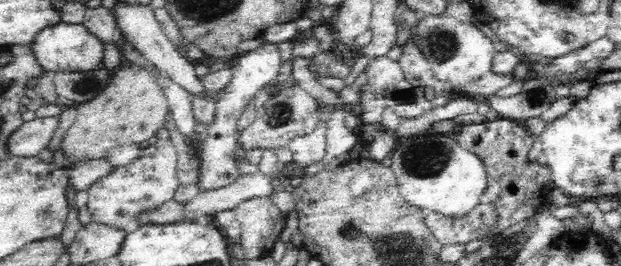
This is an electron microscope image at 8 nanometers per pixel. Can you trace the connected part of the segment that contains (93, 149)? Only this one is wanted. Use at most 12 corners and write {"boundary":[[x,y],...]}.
{"boundary":[[117,67],[73,107],[59,147],[66,164],[107,158],[166,127],[153,75]]}

